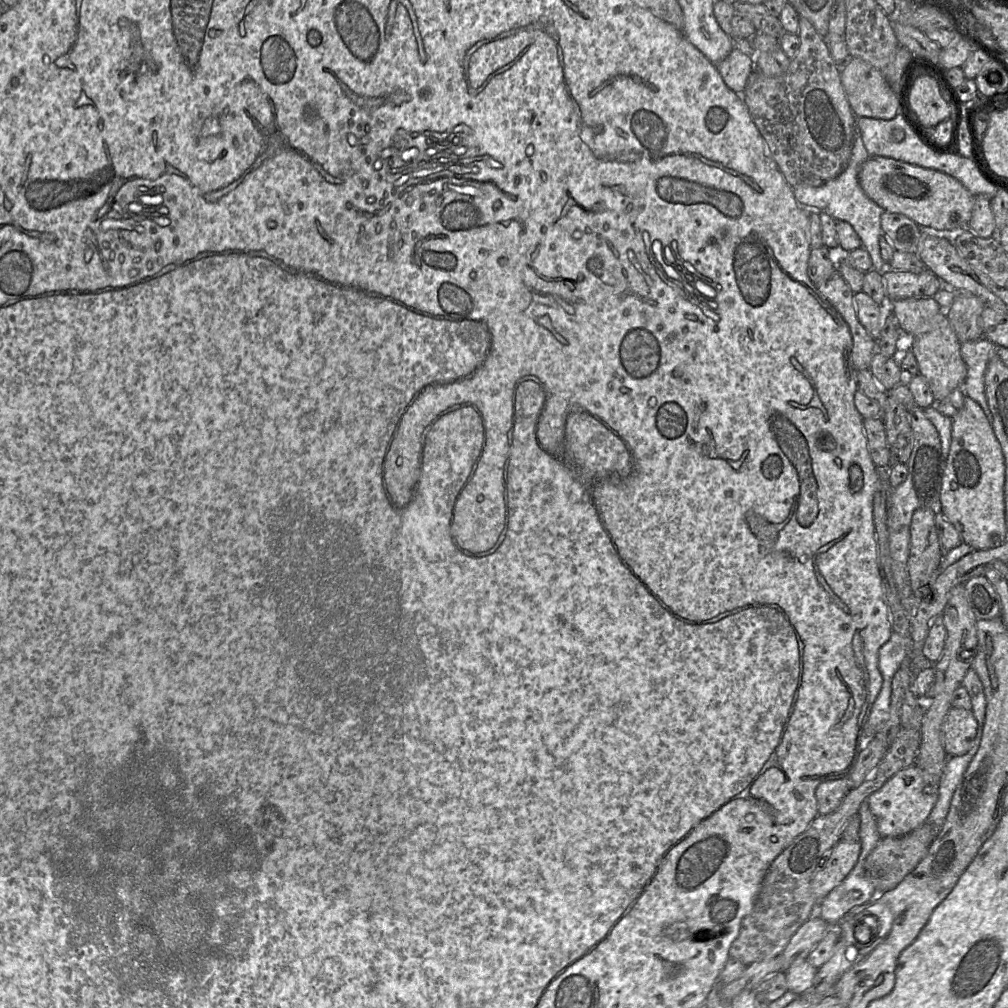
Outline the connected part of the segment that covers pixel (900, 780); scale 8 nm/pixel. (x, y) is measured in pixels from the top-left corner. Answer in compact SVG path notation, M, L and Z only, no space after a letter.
M913 764L898 771L881 788L868 796L866 801L881 838L906 835L927 822L938 800L938 793L925 793L926 786L928 784L924 780L923 771Z

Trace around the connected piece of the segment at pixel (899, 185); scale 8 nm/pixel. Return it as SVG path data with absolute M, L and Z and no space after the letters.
M871 156L862 164L858 180L865 194L884 211L902 214L921 228L940 232L968 229L975 197L950 175L888 157Z

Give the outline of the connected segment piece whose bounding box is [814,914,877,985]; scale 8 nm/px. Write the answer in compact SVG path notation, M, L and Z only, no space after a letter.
M861 914L844 915L838 926L838 940L830 959L818 968L814 978L815 985L827 983L835 985L842 974L848 970L865 946L869 946L877 932L875 918L862 917Z

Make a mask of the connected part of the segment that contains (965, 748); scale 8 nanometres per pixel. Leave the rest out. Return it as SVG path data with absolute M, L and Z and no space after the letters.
M952 707L941 729L942 745L947 756L966 754L972 747L977 729L978 722L971 710Z

